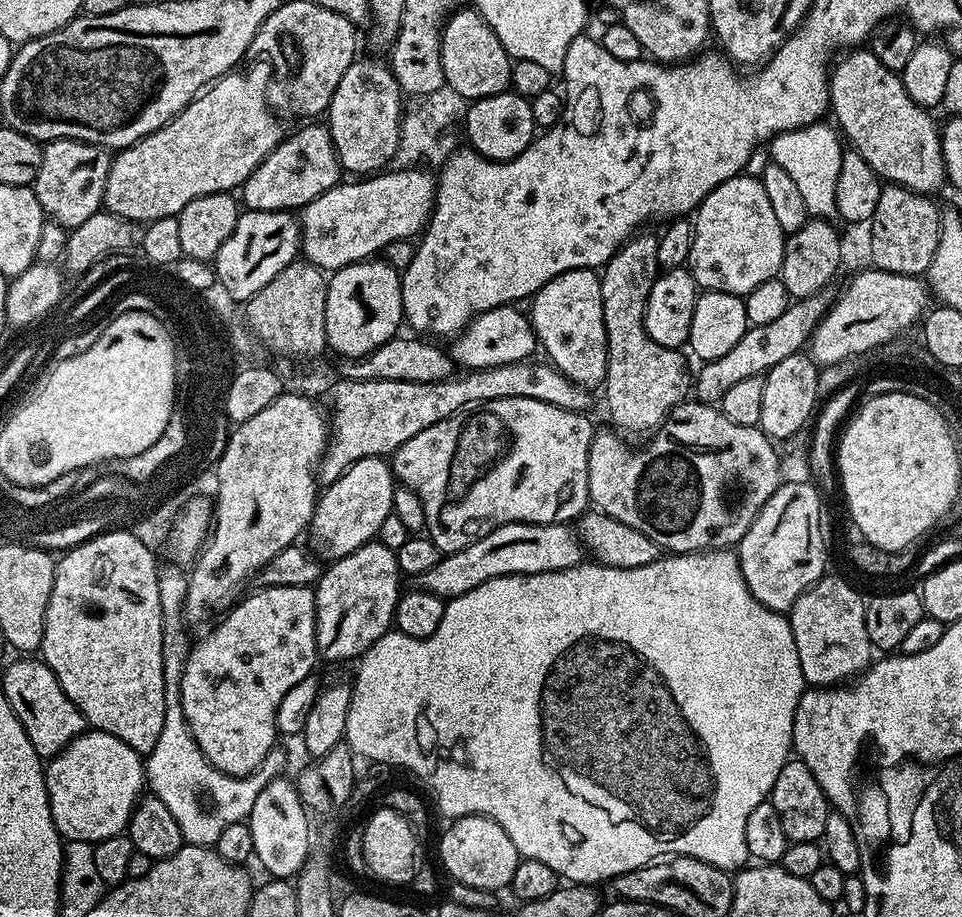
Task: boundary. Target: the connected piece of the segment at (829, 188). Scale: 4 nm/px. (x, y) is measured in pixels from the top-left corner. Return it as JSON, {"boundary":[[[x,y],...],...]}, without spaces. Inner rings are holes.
{"boundary":[[[821,122],[805,128],[795,128],[789,132],[779,132],[770,141],[770,147],[772,147],[770,160],[771,163],[782,166],[786,174],[790,174],[790,178],[796,183],[797,189],[802,193],[802,198],[806,202],[809,217],[832,222],[838,216],[835,206],[835,190],[846,148],[842,143],[841,133],[831,123],[829,124]]]}

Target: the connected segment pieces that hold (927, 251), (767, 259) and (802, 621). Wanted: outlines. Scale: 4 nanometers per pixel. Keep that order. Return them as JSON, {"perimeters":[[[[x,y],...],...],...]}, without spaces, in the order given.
{"perimeters":[[[[888,184],[881,190],[874,209],[873,256],[871,263],[883,272],[923,277],[938,250],[941,209],[936,209],[931,195],[911,192],[903,184]]],[[[748,175],[722,182],[695,209],[687,267],[696,279],[697,289],[729,292],[743,298],[754,286],[777,279],[786,233],[778,226],[762,182],[755,175]]],[[[832,574],[824,575],[794,602],[790,619],[805,685],[840,686],[873,663],[874,649],[866,634],[865,603],[865,597],[860,597],[846,581]]]]}

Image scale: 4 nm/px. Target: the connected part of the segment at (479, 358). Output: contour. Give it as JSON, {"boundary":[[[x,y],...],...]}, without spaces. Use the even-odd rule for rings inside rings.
{"boundary":[[[504,305],[492,307],[476,316],[467,328],[451,341],[452,346],[449,346],[448,353],[453,363],[459,367],[462,365],[466,370],[475,370],[527,361],[531,357],[529,355],[534,350],[537,351],[538,341],[529,315],[518,309],[515,305]]]}

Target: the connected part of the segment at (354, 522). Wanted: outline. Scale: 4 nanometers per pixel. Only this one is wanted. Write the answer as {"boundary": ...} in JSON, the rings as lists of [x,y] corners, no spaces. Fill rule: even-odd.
{"boundary":[[[371,456],[362,458],[362,462],[354,462],[342,478],[319,493],[310,525],[310,536],[312,532],[313,538],[320,543],[319,551],[325,557],[339,558],[364,544],[373,543],[380,535],[382,522],[392,515],[392,499],[397,487],[391,463],[385,457]]]}

